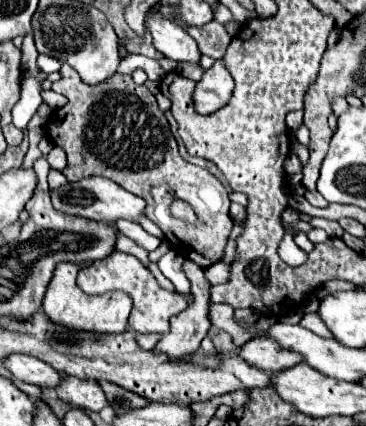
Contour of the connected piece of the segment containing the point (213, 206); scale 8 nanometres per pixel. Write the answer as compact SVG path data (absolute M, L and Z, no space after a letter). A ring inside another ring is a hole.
M62 63L60 73L62 79L52 83L52 91L66 95L68 105L50 115L46 131L50 139L68 155L68 165L62 171L66 179L72 183L92 175L112 179L126 191L146 201L146 217L164 231L174 251L182 247L194 249L178 253L186 259L192 259L202 269L218 263L234 227L234 221L228 213L228 191L212 173L186 163L180 157L174 135L170 133L170 125L164 113L158 109L156 97L146 89L146 85L136 85L132 75L116 73L100 85L86 85L76 71L68 67L68 63ZM156 187L158 199L152 197L152 189ZM174 199L182 199L194 209L196 223L186 223L170 213Z

